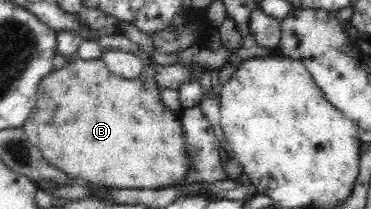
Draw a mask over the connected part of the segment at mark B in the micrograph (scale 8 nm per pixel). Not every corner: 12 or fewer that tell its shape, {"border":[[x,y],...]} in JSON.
{"border":[[76,57],[22,126],[86,184],[164,189],[190,171],[152,78]]}

